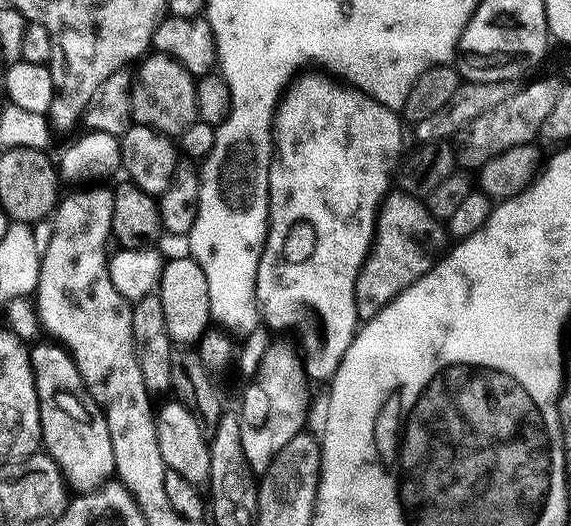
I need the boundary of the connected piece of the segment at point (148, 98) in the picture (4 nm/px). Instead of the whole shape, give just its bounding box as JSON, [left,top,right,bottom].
[131,52,198,136]

